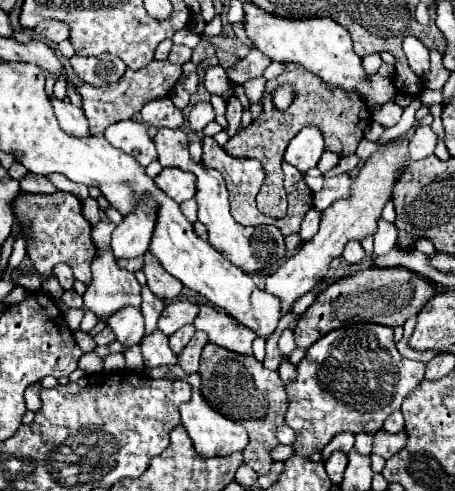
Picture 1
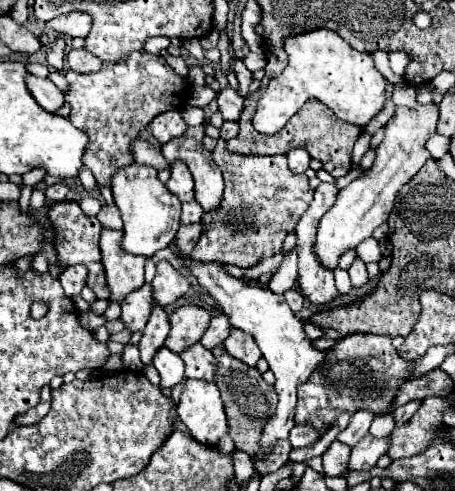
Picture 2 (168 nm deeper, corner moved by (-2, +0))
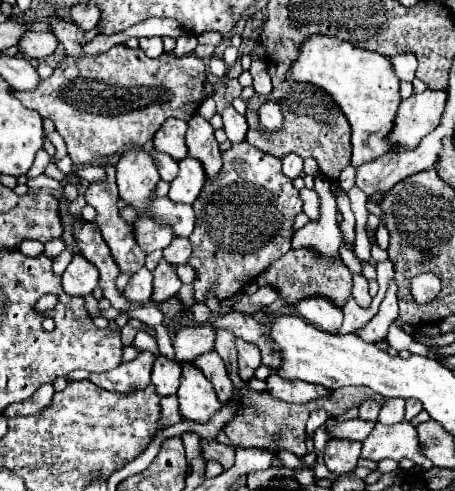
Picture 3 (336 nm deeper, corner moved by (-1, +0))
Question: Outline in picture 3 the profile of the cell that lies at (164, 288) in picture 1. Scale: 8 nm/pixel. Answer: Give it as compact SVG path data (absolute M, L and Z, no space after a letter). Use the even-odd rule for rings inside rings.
M162 259L158 263L158 267L154 269L154 291L152 291L152 301L160 303L160 301L166 301L170 299L174 293L178 293L182 287L178 275L176 275L176 269L166 261Z

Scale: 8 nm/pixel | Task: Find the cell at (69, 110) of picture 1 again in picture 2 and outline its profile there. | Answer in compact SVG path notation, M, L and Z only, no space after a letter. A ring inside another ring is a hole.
M35 75L27 77L27 87L35 101L49 113L55 113L63 107L63 93L49 81L49 79L39 79Z

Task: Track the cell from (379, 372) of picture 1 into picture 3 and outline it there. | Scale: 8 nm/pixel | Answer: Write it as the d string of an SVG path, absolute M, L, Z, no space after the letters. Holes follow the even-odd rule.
M272 373L266 379L266 391L286 403L308 403L320 397L326 397L330 391L320 387L320 385L310 385L310 383L294 383L286 381L284 377L278 377L278 373Z

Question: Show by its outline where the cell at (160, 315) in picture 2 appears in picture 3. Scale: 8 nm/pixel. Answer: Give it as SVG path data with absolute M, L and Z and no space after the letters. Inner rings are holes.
M142 351L134 361L122 363L120 367L108 373L92 373L90 381L100 389L106 389L112 393L132 393L150 385L152 363L154 363L154 355L148 351Z

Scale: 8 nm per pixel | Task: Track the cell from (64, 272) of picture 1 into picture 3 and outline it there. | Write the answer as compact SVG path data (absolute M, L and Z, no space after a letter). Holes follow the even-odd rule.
M76 251L62 275L62 285L68 295L88 295L98 287L98 269Z

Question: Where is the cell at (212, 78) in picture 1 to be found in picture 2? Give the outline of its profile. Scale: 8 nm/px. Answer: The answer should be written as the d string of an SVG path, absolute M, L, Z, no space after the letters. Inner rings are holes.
M225 87L219 91L219 111L223 113L223 119L233 119L237 121L241 111L243 111L243 99L237 95L233 87Z

